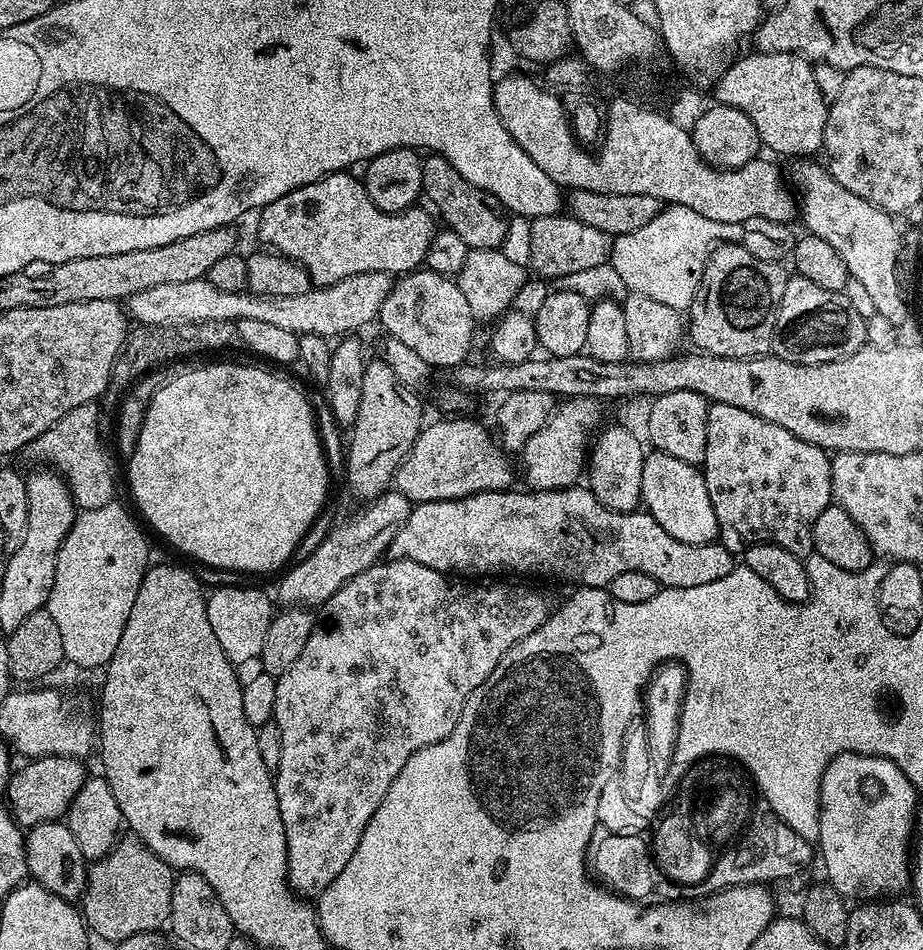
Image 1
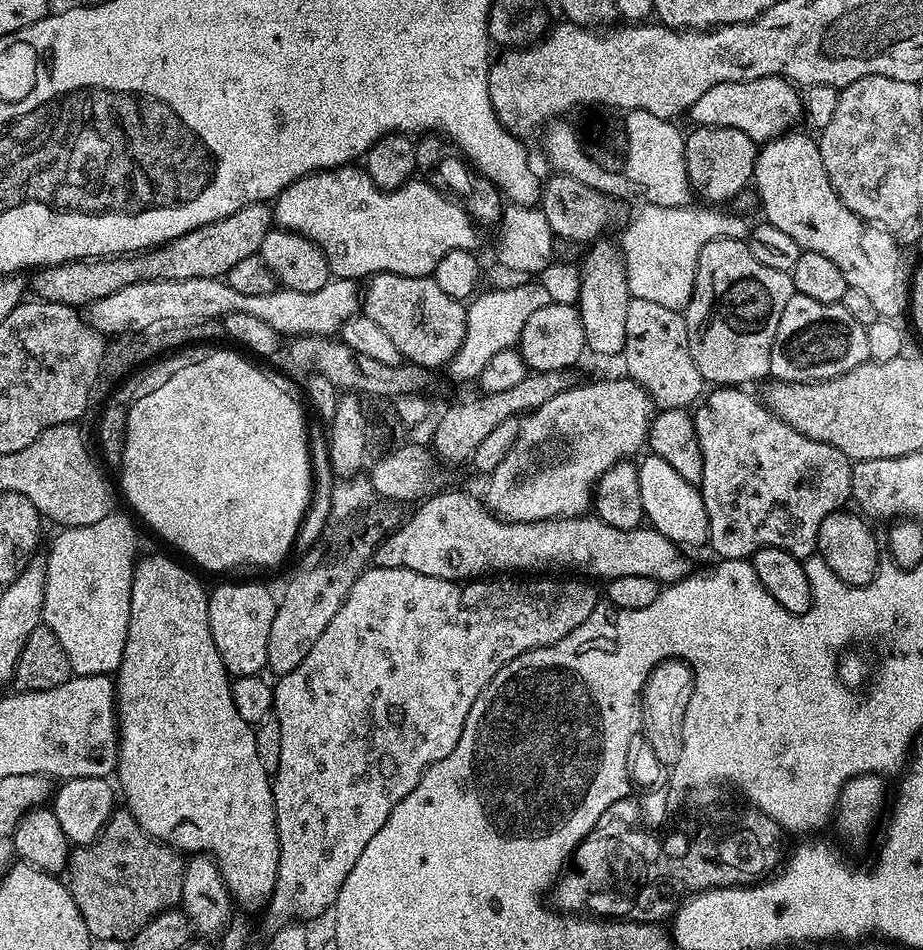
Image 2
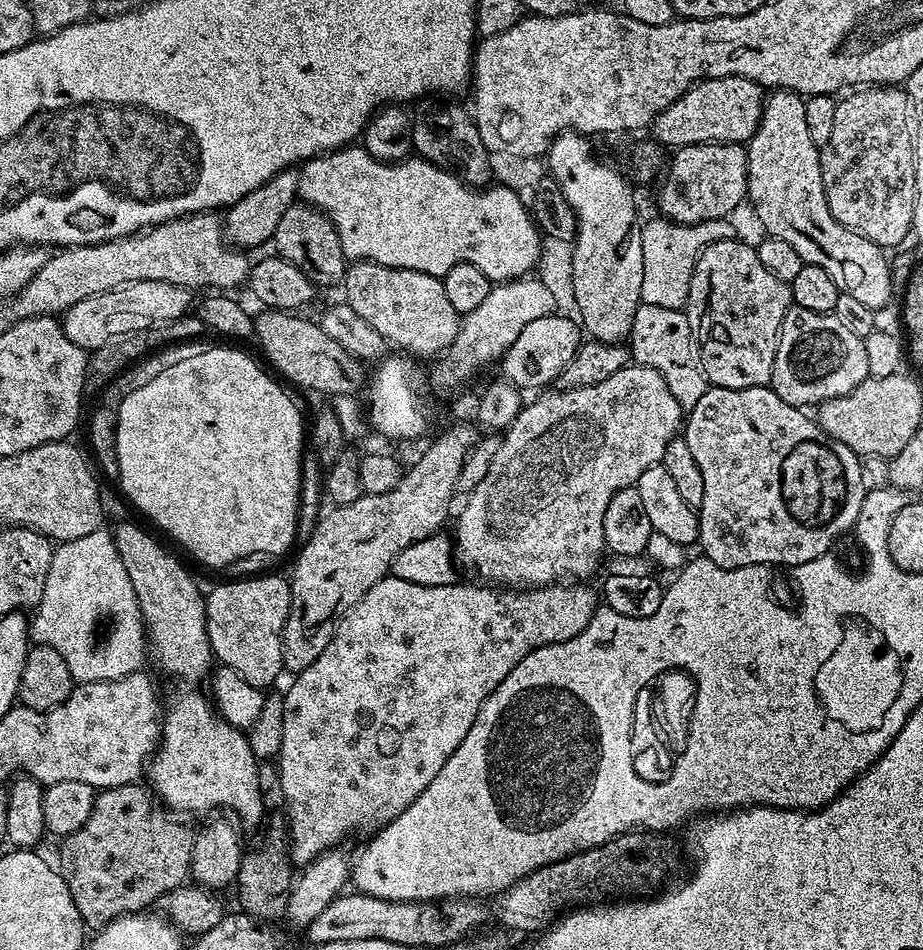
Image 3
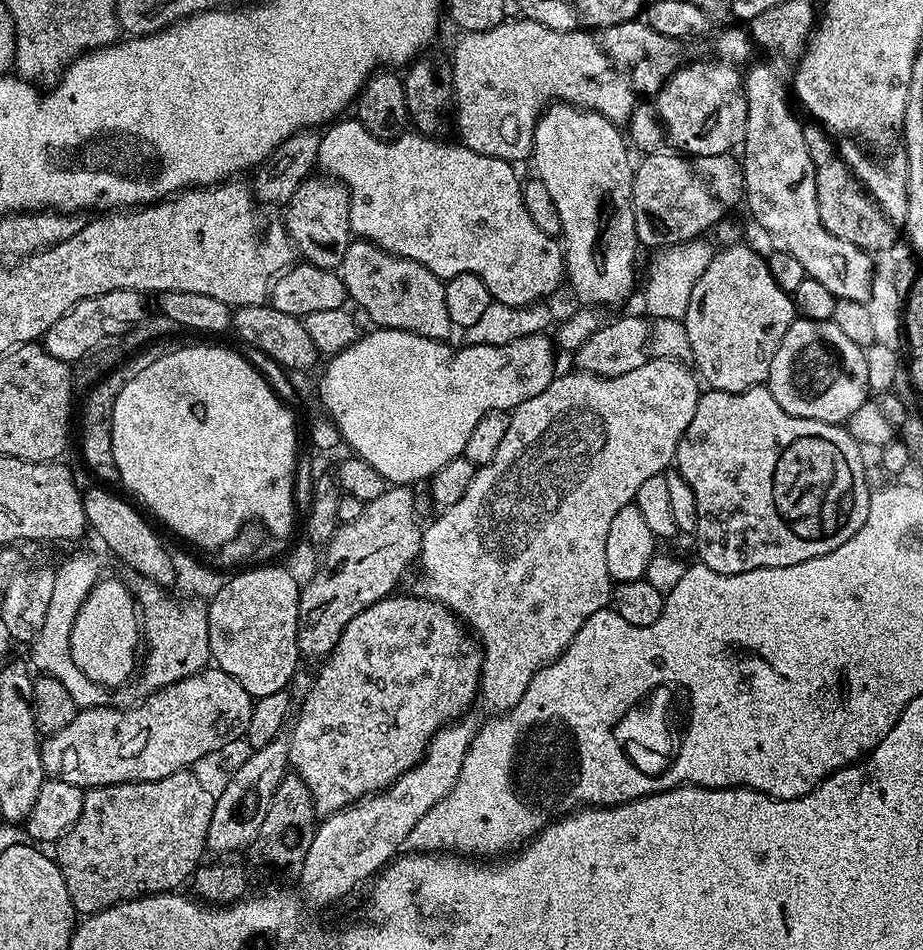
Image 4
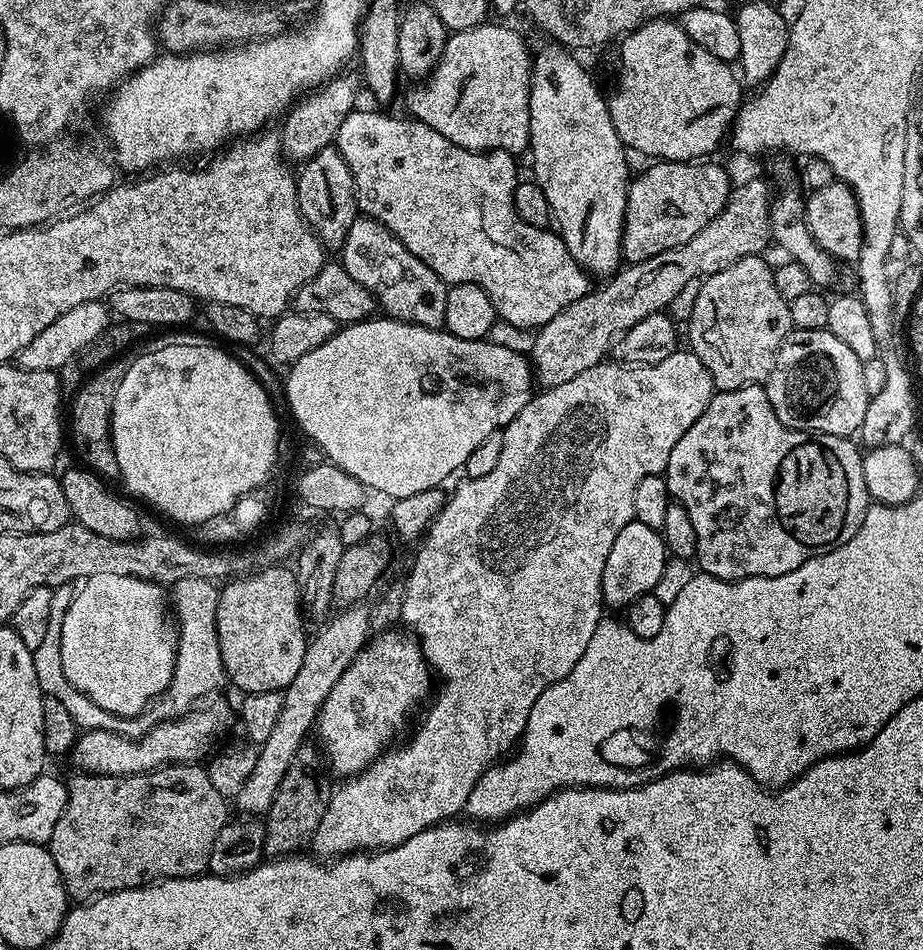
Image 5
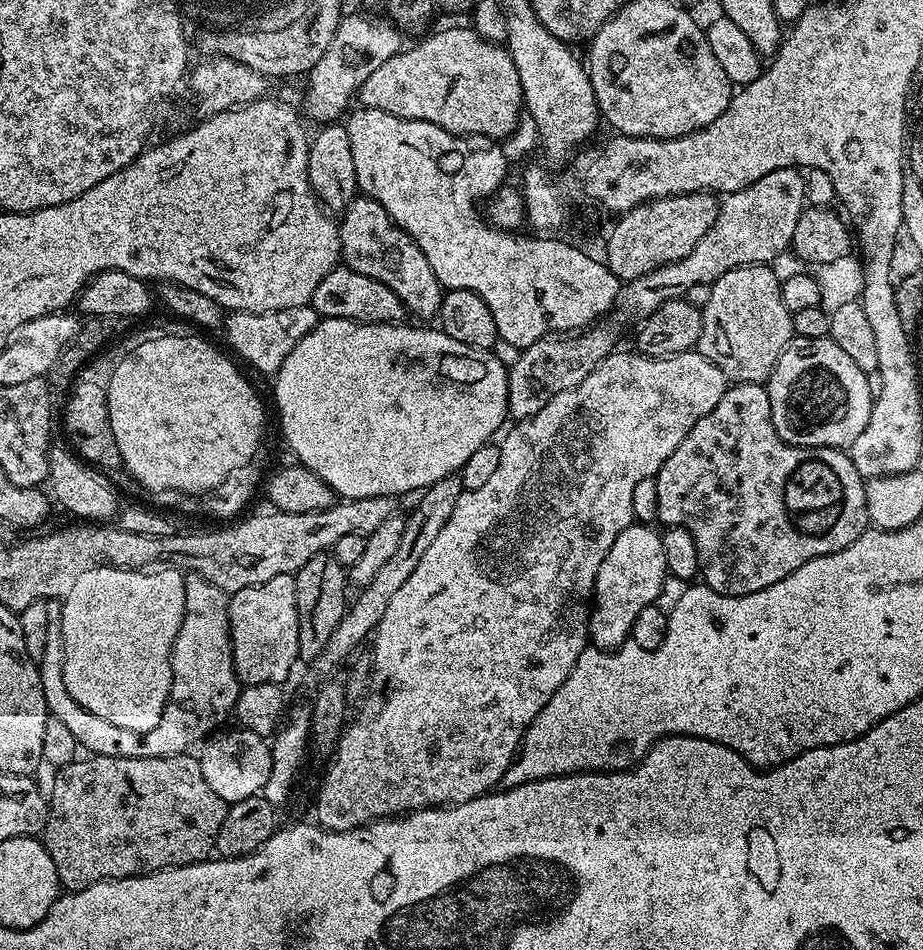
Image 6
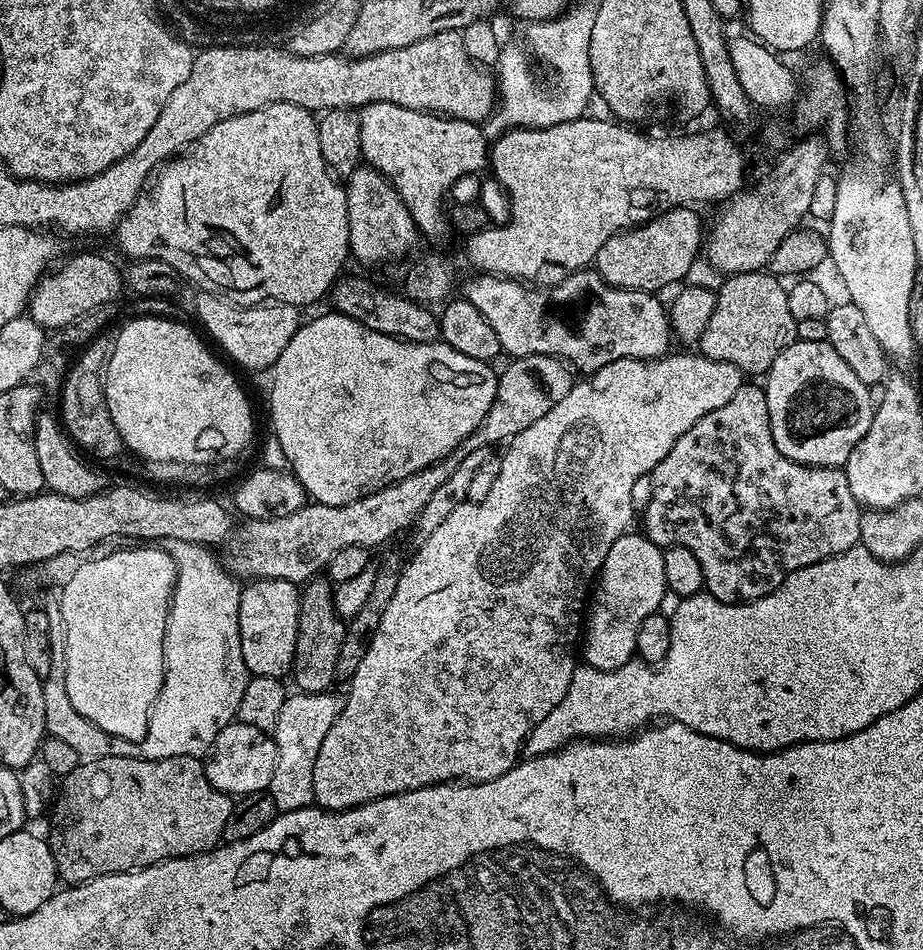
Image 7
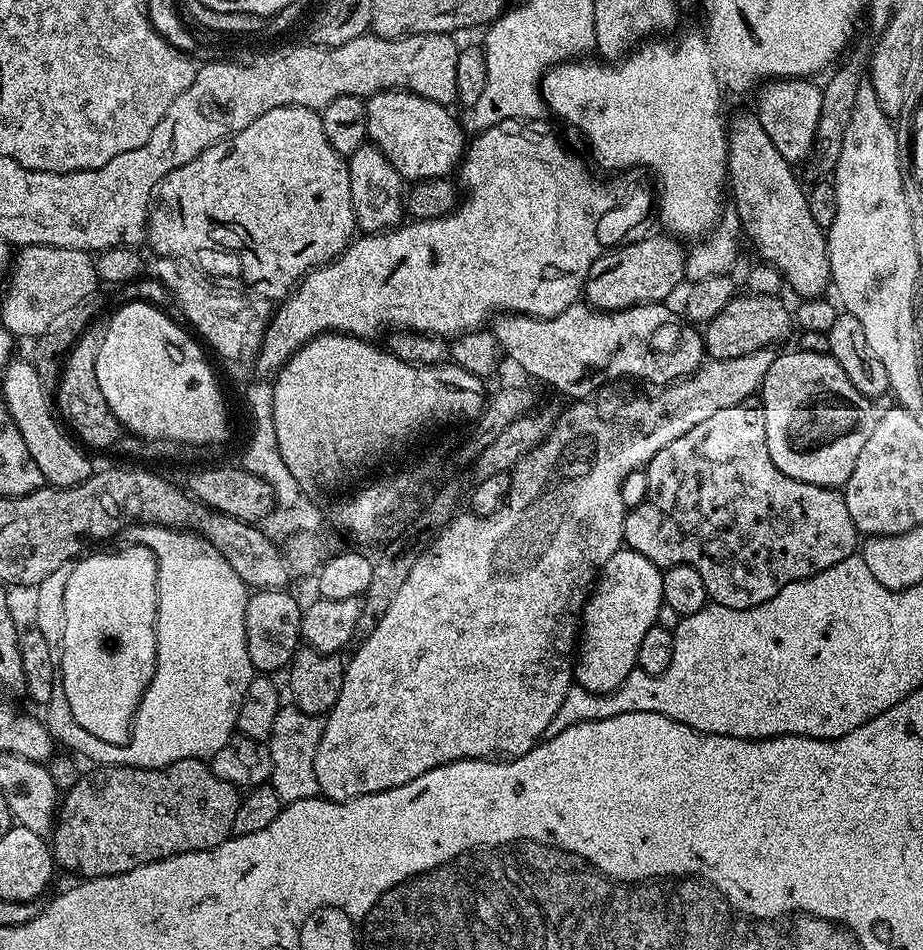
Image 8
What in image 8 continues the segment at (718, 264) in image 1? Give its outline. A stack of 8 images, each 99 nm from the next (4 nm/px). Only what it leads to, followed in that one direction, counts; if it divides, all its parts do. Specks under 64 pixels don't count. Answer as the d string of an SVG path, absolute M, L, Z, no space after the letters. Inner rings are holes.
M737 294L737 296L735 296L735 298L728 303L728 305L726 306L726 310L722 310L722 314L718 314L718 318L714 318L703 329L702 335L704 338L704 347L706 349L707 355L714 360L725 360L726 358L734 358L735 356L741 356L742 354L750 354L751 352L753 352L754 350L758 350L759 348L770 348L779 345L779 340L782 339L788 331L793 331L794 328L794 320L793 317L790 315L790 308L787 308L787 306L784 305L782 301L783 299L781 299L780 296L758 296L755 294Z

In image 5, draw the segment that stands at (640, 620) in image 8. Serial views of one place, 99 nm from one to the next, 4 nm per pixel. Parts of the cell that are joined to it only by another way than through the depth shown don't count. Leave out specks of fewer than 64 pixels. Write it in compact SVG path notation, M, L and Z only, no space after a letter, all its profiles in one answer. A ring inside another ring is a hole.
M637 520L622 526L618 538L614 538L614 546L610 546L606 570L602 570L602 594L605 605L609 609L623 609L633 604L638 597L649 595L655 589L658 578L662 578L662 570L668 559L670 557L664 546L664 538L657 529Z

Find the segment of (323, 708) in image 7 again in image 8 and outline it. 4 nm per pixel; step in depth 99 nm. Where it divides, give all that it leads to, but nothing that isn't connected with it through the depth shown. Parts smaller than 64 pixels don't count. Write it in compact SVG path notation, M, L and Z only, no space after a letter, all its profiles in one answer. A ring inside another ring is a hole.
M286 704L280 708L268 747L272 762L270 783L283 805L317 797L319 788L317 776L314 774L314 756L317 754L323 729L321 717L308 715L293 704Z

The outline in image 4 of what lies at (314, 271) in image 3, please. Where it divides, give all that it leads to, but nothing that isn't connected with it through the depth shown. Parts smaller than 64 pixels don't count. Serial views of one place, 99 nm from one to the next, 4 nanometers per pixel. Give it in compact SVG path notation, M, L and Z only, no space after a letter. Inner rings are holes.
M313 174L294 190L294 194L283 205L282 223L292 239L292 246L307 263L319 268L339 269L348 245L352 243L348 189L338 180L323 174Z

